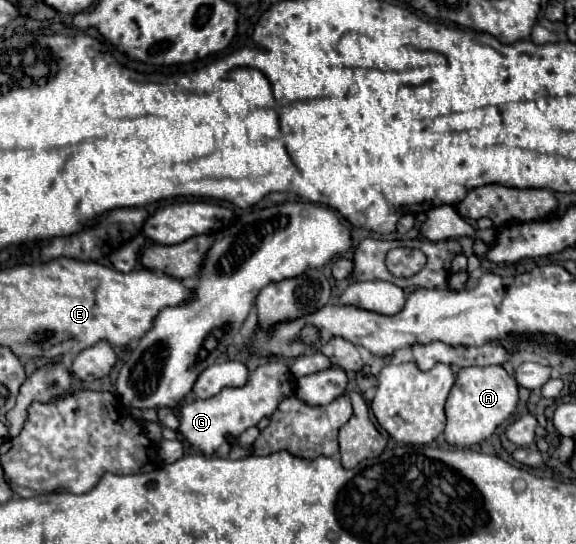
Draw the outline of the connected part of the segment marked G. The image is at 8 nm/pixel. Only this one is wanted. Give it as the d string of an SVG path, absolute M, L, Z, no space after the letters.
M267 362L249 374L249 380L241 388L223 388L217 396L207 400L193 400L181 408L181 426L179 432L191 442L193 448L225 458L231 450L225 436L239 436L247 428L259 424L263 418L269 418L277 410L279 402L294 393L293 376L285 362Z

